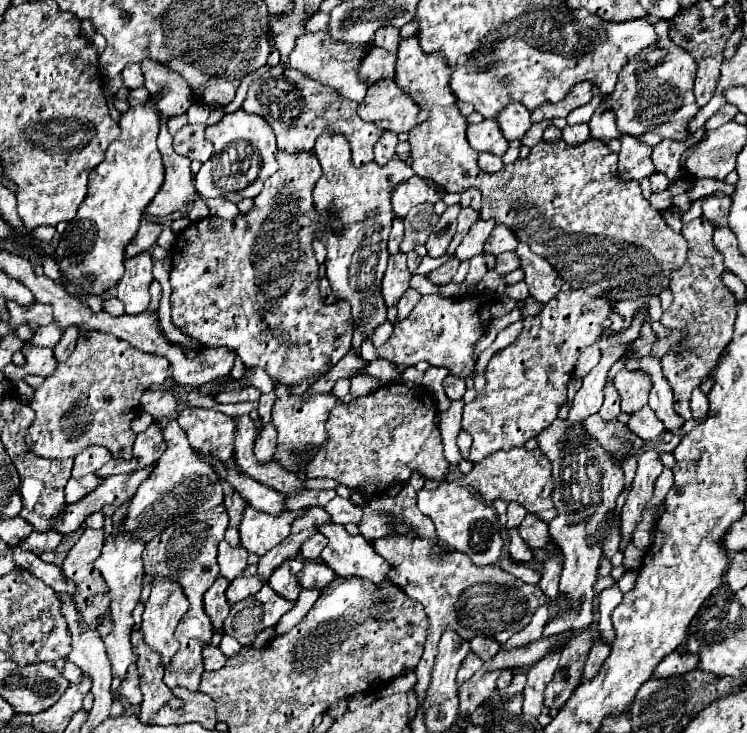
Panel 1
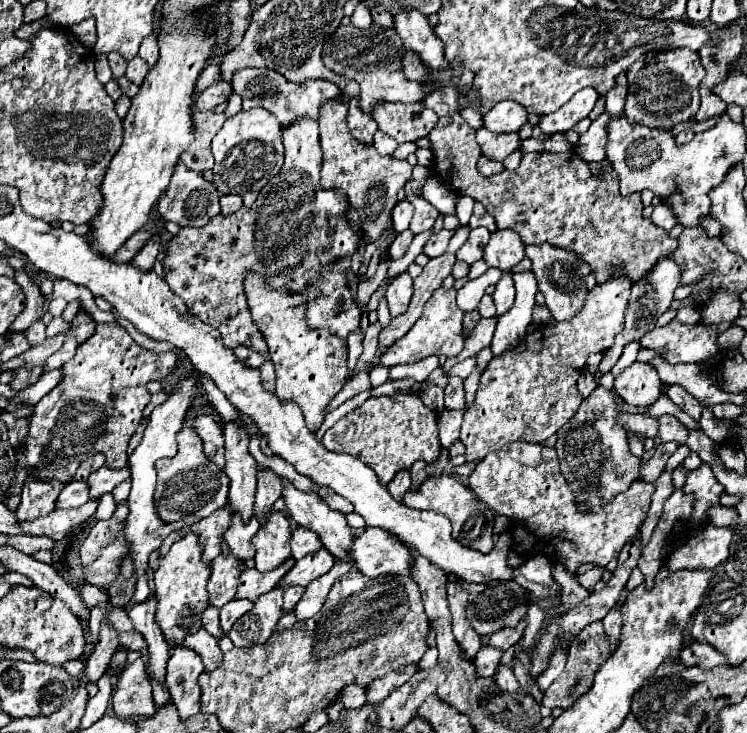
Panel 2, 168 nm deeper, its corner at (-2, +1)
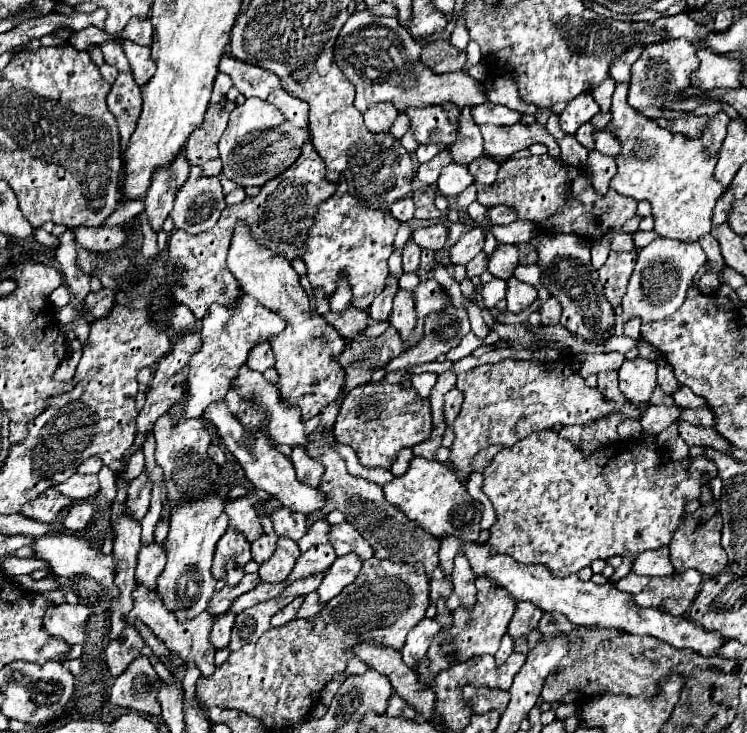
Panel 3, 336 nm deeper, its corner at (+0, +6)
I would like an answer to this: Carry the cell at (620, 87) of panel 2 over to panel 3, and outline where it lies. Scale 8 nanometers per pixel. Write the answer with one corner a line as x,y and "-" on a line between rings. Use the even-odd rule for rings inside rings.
633,43
629,49
625,49
625,53
621,57
617,57
611,65
609,65
609,75
621,83
621,81
629,81
631,77
631,65
639,59
639,55
643,53
645,45
641,43

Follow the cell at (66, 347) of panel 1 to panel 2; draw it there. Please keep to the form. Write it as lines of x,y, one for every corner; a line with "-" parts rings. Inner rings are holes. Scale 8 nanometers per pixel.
79,312
73,322
71,322
71,334
75,336
77,344
83,344
95,330
95,322
85,314
85,312

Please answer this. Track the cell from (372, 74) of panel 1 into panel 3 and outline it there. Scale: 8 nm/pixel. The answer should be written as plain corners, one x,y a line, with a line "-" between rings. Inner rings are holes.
435,41
427,47
423,47
421,61
431,67
435,73
449,73
449,71
461,71
467,61
465,51
457,51
449,41

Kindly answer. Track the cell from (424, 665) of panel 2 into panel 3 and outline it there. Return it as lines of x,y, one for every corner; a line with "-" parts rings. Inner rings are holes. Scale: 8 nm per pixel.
437,567
431,577
431,603
437,603
441,597
449,597
453,593
453,583
447,573

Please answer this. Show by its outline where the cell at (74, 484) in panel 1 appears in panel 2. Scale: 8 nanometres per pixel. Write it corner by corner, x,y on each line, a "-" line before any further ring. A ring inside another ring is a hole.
71,480
61,490
61,494
59,494
57,502
55,502
55,508
77,508
77,506
83,506
87,500
89,500
87,482

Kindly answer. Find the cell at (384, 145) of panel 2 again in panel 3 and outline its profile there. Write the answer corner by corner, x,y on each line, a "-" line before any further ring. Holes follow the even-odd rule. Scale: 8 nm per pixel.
387,101
377,103
377,105
369,105
369,109
363,113
365,125
373,133
385,133
385,131
389,131
397,115
399,115
399,111
393,105
389,105

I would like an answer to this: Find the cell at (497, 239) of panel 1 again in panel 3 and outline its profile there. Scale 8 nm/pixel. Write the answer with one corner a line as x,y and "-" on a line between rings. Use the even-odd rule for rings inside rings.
499,245
489,261
489,273
497,279
507,281
509,277
513,277
515,267
519,265
517,261
519,253
517,253
517,245

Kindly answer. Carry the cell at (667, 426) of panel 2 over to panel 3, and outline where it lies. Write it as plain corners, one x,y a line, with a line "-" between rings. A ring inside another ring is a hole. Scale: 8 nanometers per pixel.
679,421
679,437
685,439
687,445
711,447
711,449
721,451
721,453
729,453
729,449
731,449
731,443
727,443
715,429
687,425
685,421

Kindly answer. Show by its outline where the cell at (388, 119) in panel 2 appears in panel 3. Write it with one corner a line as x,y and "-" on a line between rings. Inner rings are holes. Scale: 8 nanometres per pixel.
441,107
407,109
405,115
411,119
411,129
419,143
443,143
451,147
459,137
459,127
449,121

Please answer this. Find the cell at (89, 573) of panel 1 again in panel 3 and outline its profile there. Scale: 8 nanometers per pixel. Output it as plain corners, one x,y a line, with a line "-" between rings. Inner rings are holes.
145,471
137,479
131,481
127,511
133,517
137,517
137,519
145,517
145,513
149,511
149,503
151,503
151,491
153,491
153,481
147,477

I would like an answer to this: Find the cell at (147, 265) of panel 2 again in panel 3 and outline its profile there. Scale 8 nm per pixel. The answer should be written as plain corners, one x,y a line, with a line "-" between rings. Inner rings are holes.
181,149
177,161
173,161
169,169
157,169
157,173
153,173
153,183
145,197
145,213
155,231
161,231
163,221
173,209
177,189
181,189
181,185
189,179
189,171
191,165
185,157
185,149

